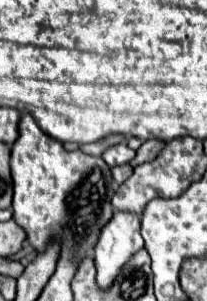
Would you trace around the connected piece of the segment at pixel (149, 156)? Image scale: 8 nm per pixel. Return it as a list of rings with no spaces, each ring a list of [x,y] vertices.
[[[150,139],[150,141],[144,141],[142,145],[140,145],[140,149],[136,151],[136,157],[130,161],[130,165],[132,167],[138,167],[140,163],[146,163],[146,161],[152,161],[158,153],[160,153],[160,149],[162,149],[162,141],[158,141],[158,139]]]

